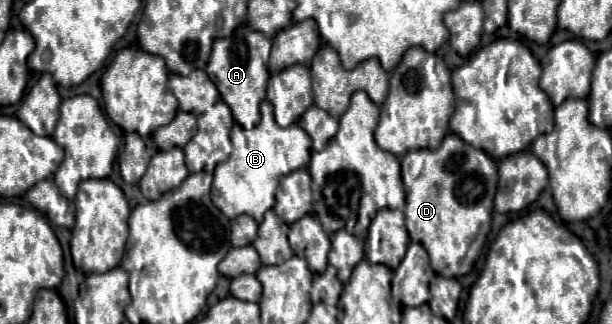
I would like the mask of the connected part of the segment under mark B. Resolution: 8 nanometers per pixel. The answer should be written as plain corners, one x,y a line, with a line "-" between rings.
268,100
260,104
260,114
262,120
252,130
240,128
240,124
232,126
230,140
234,152
226,162
218,164
214,170
212,202
230,220
240,214
248,214
260,224
260,220
264,220
264,212
270,210
276,202
274,194
280,178
298,168
306,168
310,160
312,140
308,140
308,134
298,124
292,124
288,128
278,126
274,120
272,104
268,104

